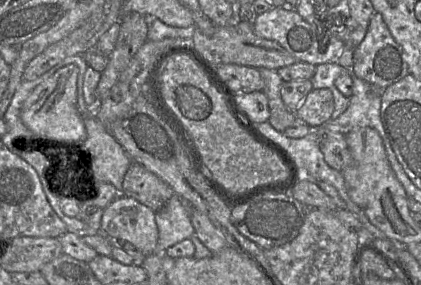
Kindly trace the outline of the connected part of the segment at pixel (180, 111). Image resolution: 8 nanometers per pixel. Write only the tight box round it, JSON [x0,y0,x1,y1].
[158,54,291,199]

